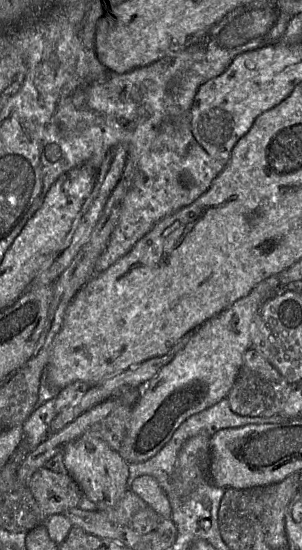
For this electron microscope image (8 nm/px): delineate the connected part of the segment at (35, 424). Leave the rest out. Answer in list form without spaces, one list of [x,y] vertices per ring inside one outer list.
[[[50,399],[39,407],[36,407],[28,419],[22,425],[22,442],[21,445],[28,448],[28,453],[37,447],[49,435],[49,425],[56,415],[55,399]]]

